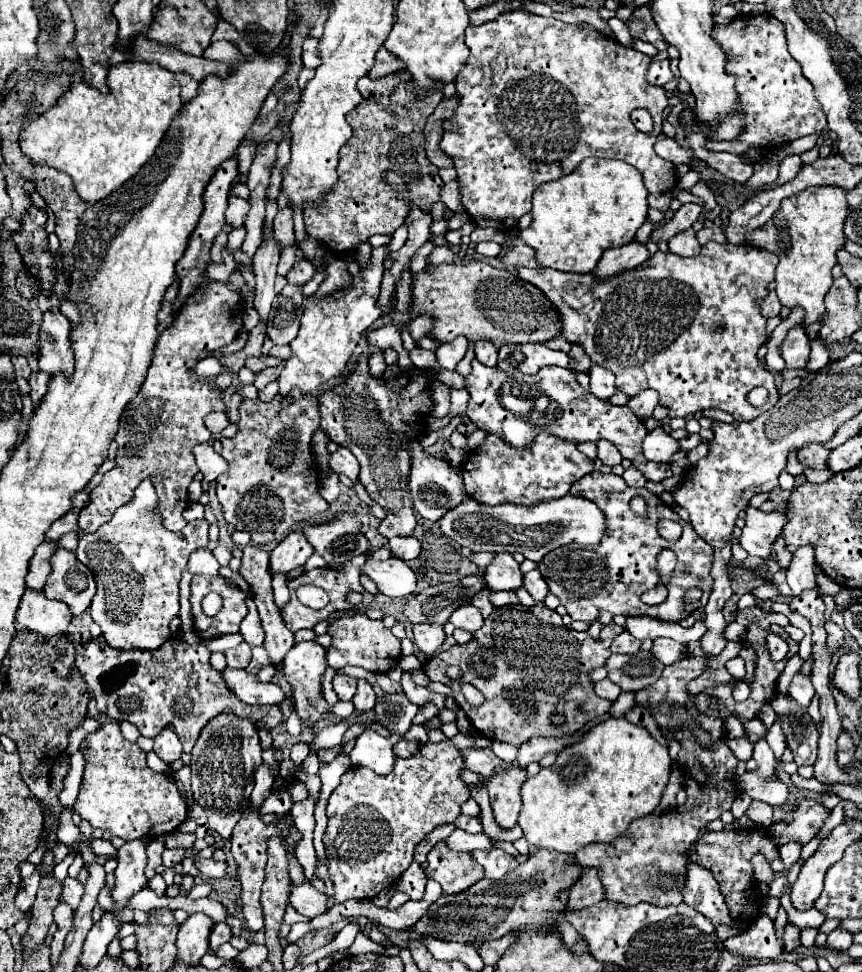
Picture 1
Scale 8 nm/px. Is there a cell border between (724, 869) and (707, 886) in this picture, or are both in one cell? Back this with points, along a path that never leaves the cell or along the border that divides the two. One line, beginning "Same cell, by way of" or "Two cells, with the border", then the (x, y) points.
Two cells, with the border (691, 855), (698, 864), (704, 865), (714, 874), (719, 884), (719, 891), (723, 894), (727, 904), (732, 925), (720, 924), (715, 926)

